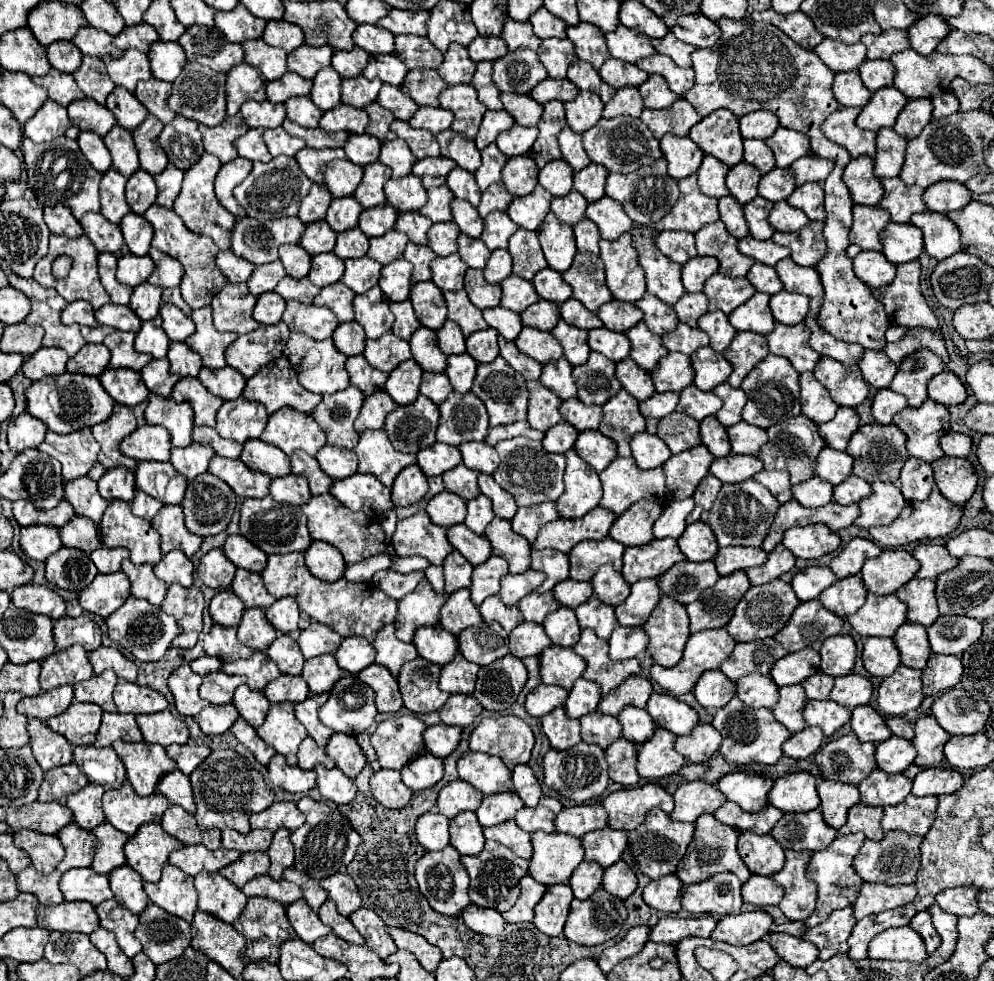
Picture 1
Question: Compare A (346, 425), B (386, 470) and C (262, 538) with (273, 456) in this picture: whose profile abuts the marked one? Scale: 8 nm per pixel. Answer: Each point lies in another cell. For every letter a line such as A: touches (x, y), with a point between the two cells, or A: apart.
A: apart
B: apart
C: apart

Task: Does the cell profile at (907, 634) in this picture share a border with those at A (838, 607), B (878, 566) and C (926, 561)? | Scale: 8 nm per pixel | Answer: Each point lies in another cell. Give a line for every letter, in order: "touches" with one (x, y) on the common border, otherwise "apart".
A: apart
B: apart
C: apart

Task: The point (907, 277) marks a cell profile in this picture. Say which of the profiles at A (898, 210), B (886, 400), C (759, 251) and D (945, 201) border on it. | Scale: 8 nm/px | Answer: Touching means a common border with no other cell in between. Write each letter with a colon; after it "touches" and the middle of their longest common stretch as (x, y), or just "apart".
A: apart
B: apart
C: apart
D: apart

